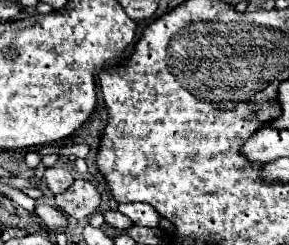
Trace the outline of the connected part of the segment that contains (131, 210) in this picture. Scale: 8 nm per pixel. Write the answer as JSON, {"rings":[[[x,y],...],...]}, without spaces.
{"rings":[[[121,203],[119,211],[127,215],[135,225],[158,228],[160,215],[149,203]]]}

